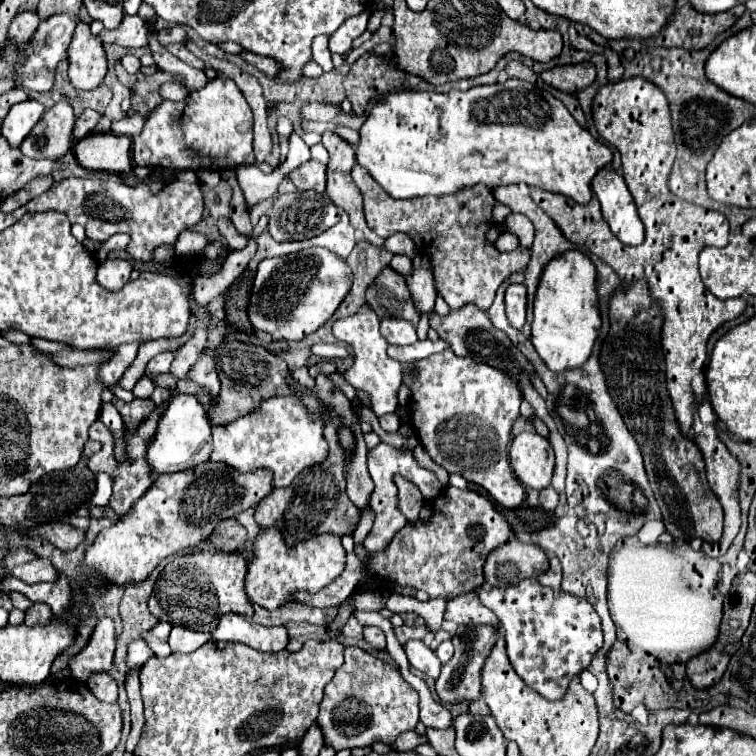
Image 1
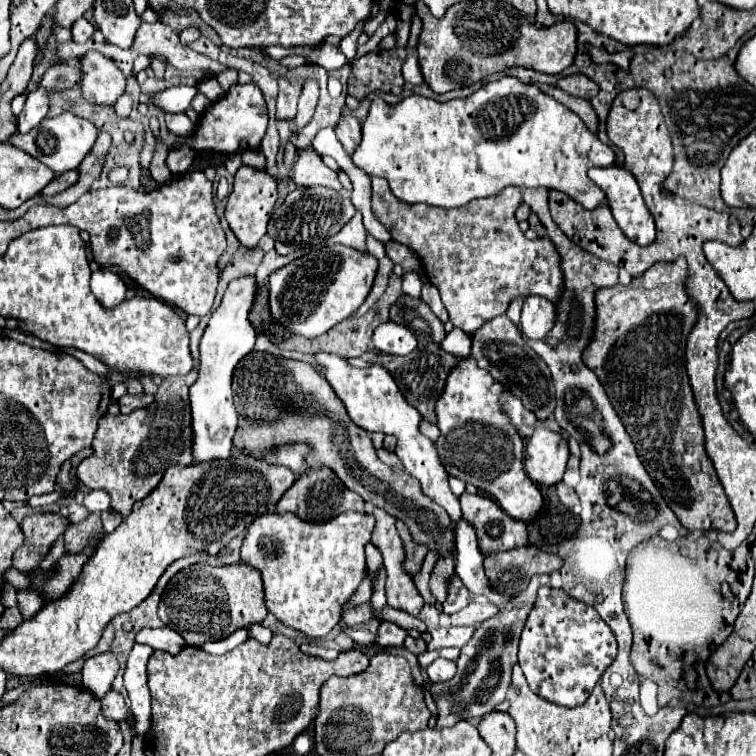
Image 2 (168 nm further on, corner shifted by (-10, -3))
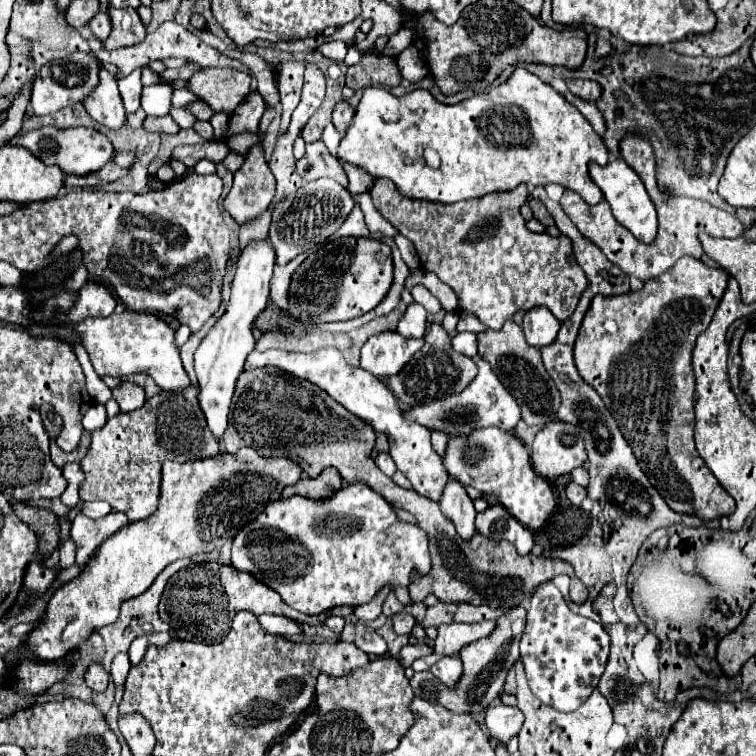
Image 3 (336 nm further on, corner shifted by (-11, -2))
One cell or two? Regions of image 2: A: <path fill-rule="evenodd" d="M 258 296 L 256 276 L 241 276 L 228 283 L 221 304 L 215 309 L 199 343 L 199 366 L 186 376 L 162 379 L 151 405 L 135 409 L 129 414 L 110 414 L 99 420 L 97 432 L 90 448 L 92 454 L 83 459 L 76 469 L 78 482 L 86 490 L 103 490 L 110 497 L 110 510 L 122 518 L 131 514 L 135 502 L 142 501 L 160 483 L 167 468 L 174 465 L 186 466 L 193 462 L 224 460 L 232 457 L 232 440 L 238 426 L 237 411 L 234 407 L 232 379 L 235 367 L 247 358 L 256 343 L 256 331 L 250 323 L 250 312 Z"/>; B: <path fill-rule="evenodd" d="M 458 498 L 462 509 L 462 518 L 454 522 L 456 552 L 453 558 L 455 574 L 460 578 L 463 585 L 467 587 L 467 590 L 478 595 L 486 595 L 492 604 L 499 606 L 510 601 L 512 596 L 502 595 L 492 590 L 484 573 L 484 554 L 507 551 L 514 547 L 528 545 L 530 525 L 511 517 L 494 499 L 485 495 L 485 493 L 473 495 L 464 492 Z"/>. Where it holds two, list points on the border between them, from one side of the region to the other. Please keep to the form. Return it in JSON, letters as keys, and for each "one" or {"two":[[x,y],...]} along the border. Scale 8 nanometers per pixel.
{"A":{"two":[[196,369],[197,375],[188,389],[193,437],[191,454],[194,461]]},"B":{"two":[[462,518],[470,522],[476,534],[478,547],[484,553]]}}

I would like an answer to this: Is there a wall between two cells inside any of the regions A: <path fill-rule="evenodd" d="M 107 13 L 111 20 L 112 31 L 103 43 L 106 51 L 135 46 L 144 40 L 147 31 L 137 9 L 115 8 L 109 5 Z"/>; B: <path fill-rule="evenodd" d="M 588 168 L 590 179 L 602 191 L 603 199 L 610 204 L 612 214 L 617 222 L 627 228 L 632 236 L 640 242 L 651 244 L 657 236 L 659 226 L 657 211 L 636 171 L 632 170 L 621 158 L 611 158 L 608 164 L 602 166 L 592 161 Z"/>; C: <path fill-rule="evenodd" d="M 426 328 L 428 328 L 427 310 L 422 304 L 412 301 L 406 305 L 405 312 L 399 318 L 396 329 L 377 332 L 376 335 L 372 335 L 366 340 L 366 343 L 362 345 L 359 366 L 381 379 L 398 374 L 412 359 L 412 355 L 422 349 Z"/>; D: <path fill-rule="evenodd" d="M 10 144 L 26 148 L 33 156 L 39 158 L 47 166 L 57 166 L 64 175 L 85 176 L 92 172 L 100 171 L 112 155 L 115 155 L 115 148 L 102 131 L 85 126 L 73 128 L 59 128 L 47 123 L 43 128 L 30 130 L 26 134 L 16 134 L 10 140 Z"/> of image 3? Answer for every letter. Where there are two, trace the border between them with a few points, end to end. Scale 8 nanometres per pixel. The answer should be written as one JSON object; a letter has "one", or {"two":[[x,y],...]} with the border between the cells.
{"A":"one","B":"one","C":{"two":[[394,329],[403,335],[422,339]]},"D":"one"}

